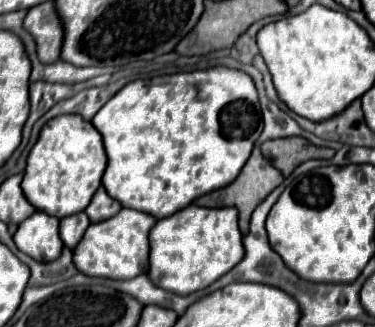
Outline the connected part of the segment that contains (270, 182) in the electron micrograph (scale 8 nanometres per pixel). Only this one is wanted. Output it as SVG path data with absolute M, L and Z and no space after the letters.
M256 146L256 148L252 150L252 156L248 158L246 166L242 168L242 172L238 174L238 178L236 178L230 186L226 186L226 188L222 188L222 190L216 190L216 192L210 192L210 194L206 194L206 196L200 196L200 198L194 200L194 204L206 206L206 208L222 208L222 206L234 206L234 208L238 208L238 212L240 212L240 232L246 234L246 232L248 232L250 214L254 212L254 208L256 208L276 186L280 186L282 182L284 182L284 176L260 154L260 148Z

